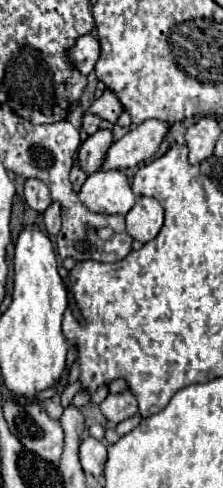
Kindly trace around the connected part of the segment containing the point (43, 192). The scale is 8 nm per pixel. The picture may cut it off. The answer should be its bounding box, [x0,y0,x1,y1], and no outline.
[24,177,52,211]

